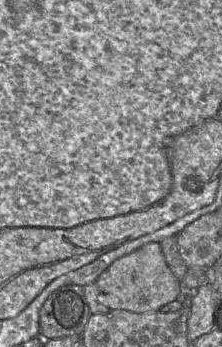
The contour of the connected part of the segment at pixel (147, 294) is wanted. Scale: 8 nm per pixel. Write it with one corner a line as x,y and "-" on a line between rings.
150,242
144,244
142,247
140,247
138,250
127,254
117,260
115,260
95,281
98,289
99,289
99,295
98,299
101,303
106,305
108,308
111,310
116,310
116,309
124,309
128,310
134,313
148,313
148,312
160,312
161,307
165,306
166,304
175,301
181,292
181,282
176,278
176,276
173,274
171,269
166,263
165,257
163,255
160,243
157,242

